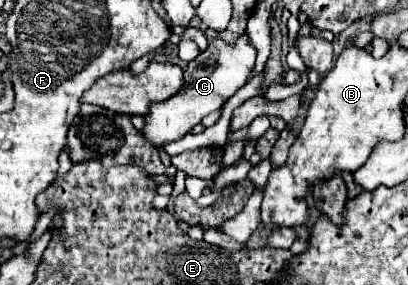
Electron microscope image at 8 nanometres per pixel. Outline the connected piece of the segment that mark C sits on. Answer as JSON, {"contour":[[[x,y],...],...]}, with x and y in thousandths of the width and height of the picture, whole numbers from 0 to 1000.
{"contour":[[[603,119],[588,126],[574,161],[559,161],[544,140],[539,147],[525,140],[520,161],[505,168],[505,182],[485,189],[471,218],[461,218],[451,246],[451,316],[441,316],[441,330],[426,330],[402,358],[373,365],[373,386],[353,407],[358,435],[343,456],[343,470],[373,512],[402,512],[412,498],[441,491],[480,435],[490,435],[490,421],[505,400],[539,386],[544,365],[603,295],[608,260],[623,239],[623,211],[627,211],[627,175],[613,161]]]}

